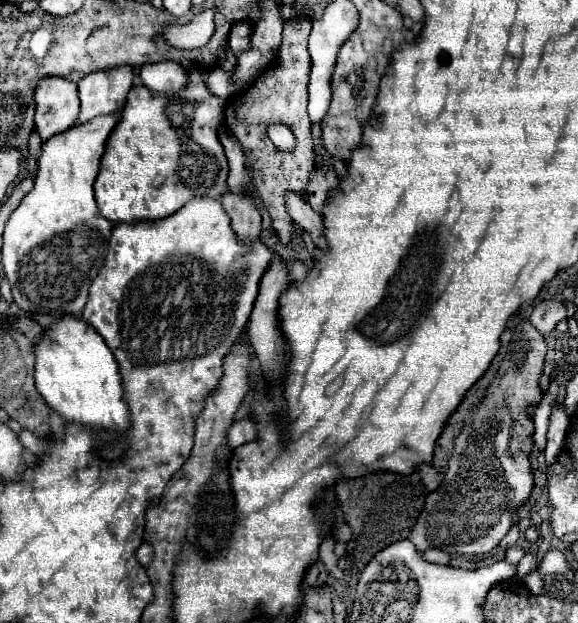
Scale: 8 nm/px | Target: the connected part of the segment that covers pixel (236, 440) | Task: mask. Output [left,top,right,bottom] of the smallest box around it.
[228,418,258,448]

